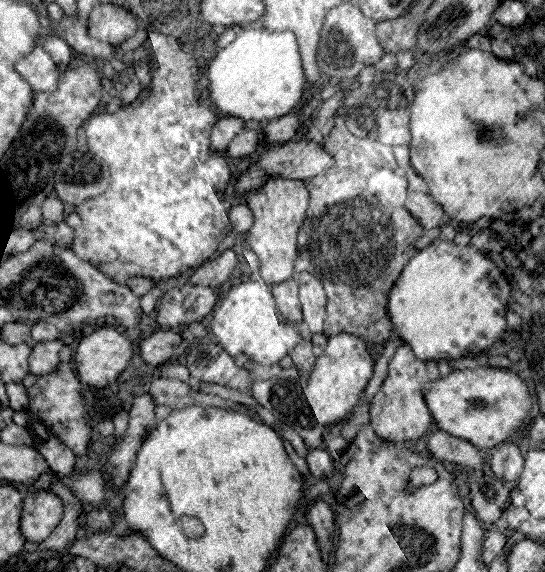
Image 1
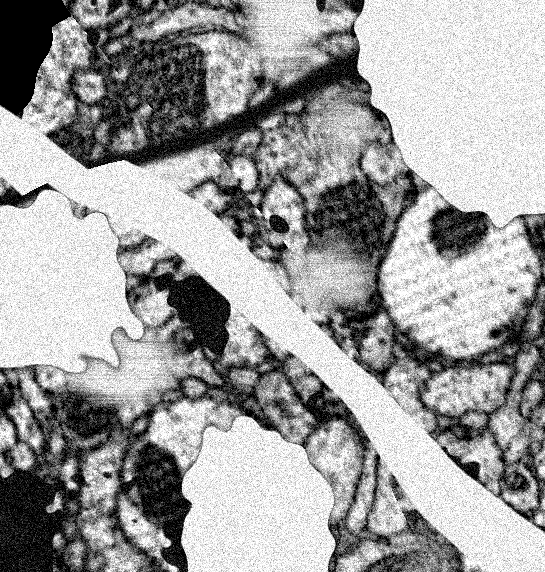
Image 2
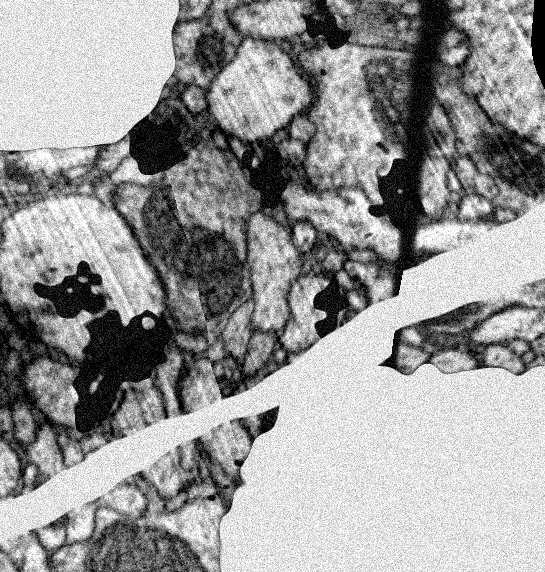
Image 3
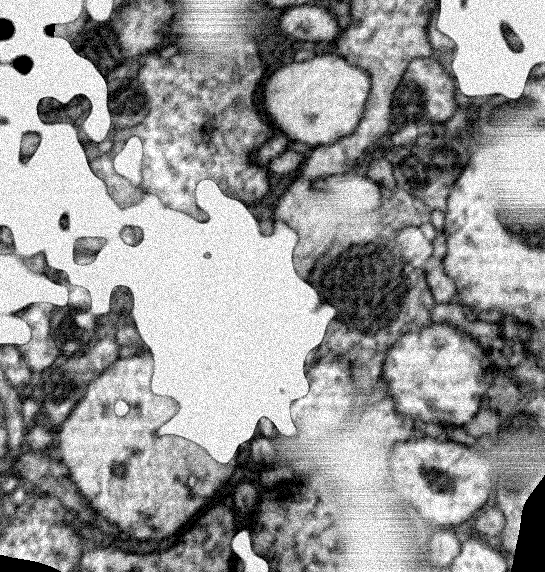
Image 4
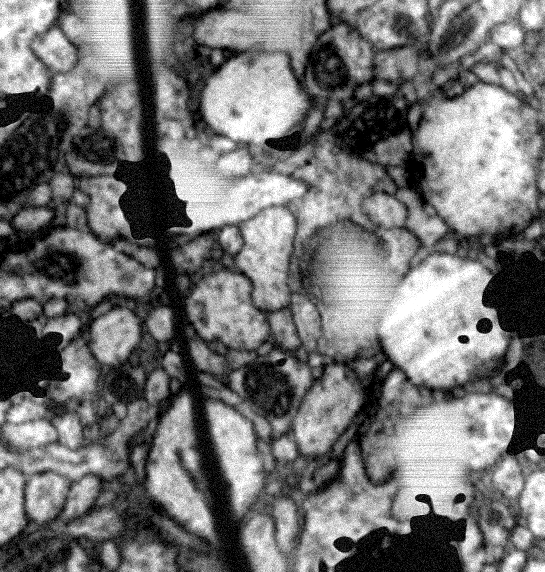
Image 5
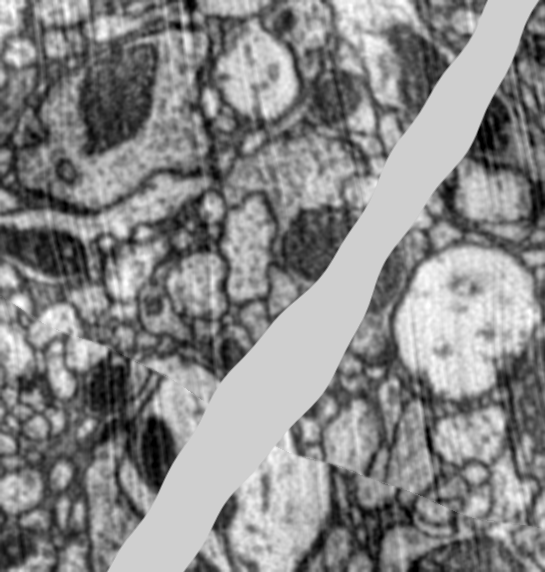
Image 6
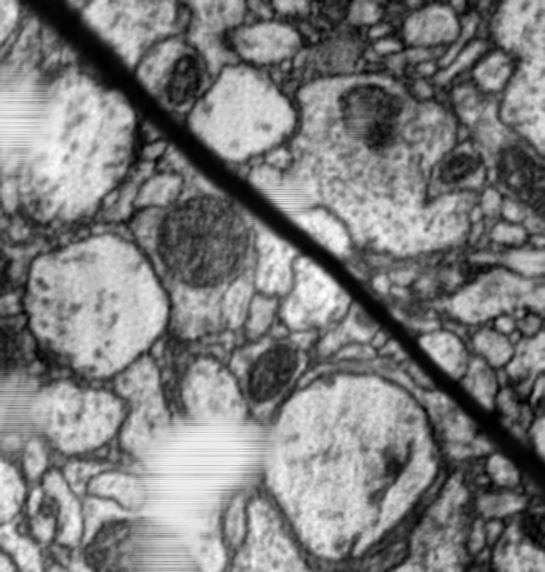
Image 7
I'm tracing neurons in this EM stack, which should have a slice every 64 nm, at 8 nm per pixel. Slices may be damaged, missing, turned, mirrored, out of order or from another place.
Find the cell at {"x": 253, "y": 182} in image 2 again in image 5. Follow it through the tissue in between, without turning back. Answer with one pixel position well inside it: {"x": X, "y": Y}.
{"x": 231, "y": 240}

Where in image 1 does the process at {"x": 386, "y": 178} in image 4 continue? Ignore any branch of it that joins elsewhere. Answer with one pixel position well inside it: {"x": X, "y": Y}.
{"x": 323, "y": 126}

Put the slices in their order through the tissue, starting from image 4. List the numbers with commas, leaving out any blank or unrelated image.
4, 1, 5, 7, 3, 6, 2

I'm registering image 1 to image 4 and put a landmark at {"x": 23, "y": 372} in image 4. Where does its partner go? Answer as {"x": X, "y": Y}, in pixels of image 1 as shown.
{"x": 70, "y": 462}

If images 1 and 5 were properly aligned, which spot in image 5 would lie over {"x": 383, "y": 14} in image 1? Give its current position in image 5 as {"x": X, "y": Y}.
{"x": 380, "y": 35}

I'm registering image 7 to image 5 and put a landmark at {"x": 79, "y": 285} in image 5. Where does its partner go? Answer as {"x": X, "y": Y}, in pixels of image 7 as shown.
{"x": 476, "y": 303}

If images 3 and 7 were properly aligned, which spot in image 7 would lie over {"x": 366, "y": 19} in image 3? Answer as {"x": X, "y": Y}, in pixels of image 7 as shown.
{"x": 336, "y": 47}

